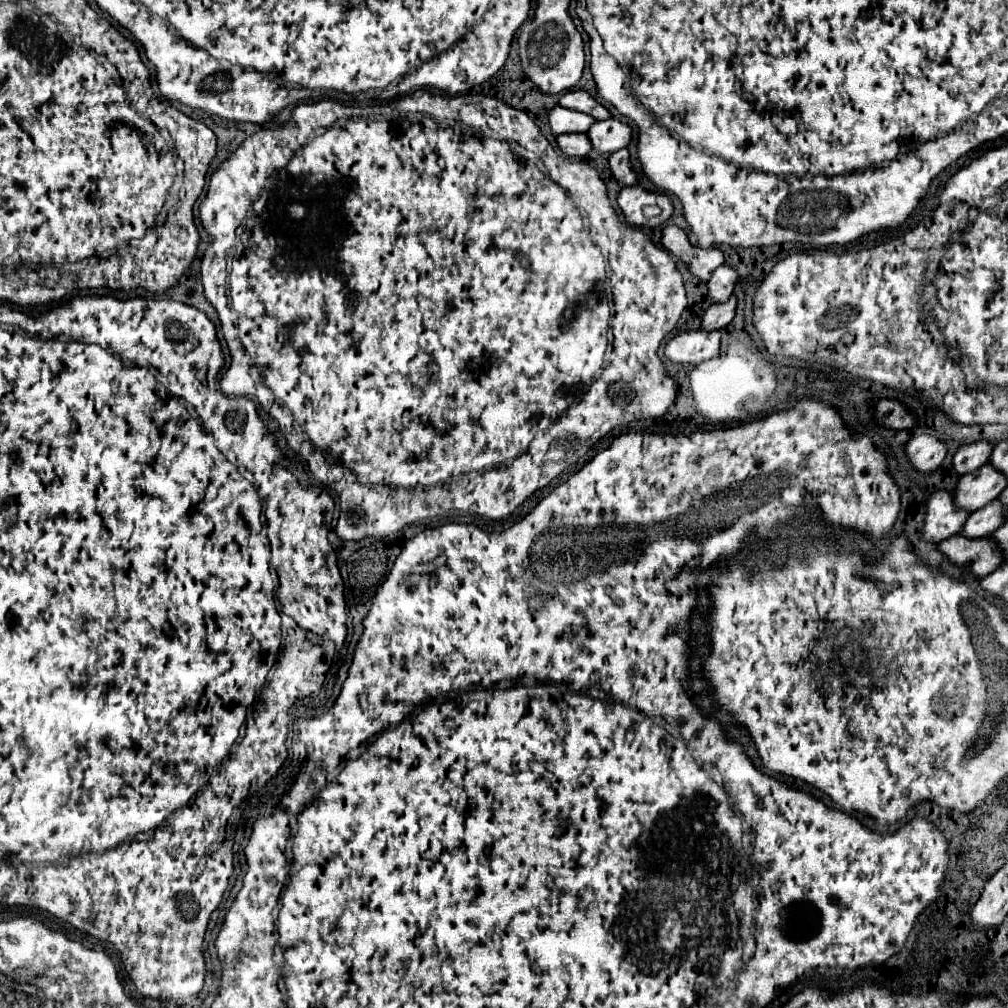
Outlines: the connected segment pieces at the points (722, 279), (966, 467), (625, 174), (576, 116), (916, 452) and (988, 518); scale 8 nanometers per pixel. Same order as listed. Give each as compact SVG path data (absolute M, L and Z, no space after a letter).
M727 264L719 266L719 268L713 272L711 280L707 282L711 298L713 298L715 302L725 302L725 300L729 298L729 294L733 294L733 288L735 288L737 278L739 278L739 274L737 274L737 270L735 270L733 266L727 266Z
M977 440L973 444L965 444L957 450L957 454L953 458L953 468L957 474L973 472L989 462L991 452L993 452L993 444L987 440Z
M623 148L615 154L611 154L609 158L609 164L611 164L611 172L615 176L615 180L621 184L621 186L633 186L637 184L637 174L631 166L631 160L629 160L629 150Z
M555 106L549 114L549 124L555 136L567 134L567 132L587 132L593 122L595 118L589 118L583 112L569 110L563 106Z
M915 436L907 444L907 456L919 472L933 472L947 456L947 446L935 436Z
M993 500L987 506L983 506L981 510L975 510L969 520L965 522L961 534L967 538L983 538L993 534L993 530L997 530L1003 522L1005 522L1005 504Z

